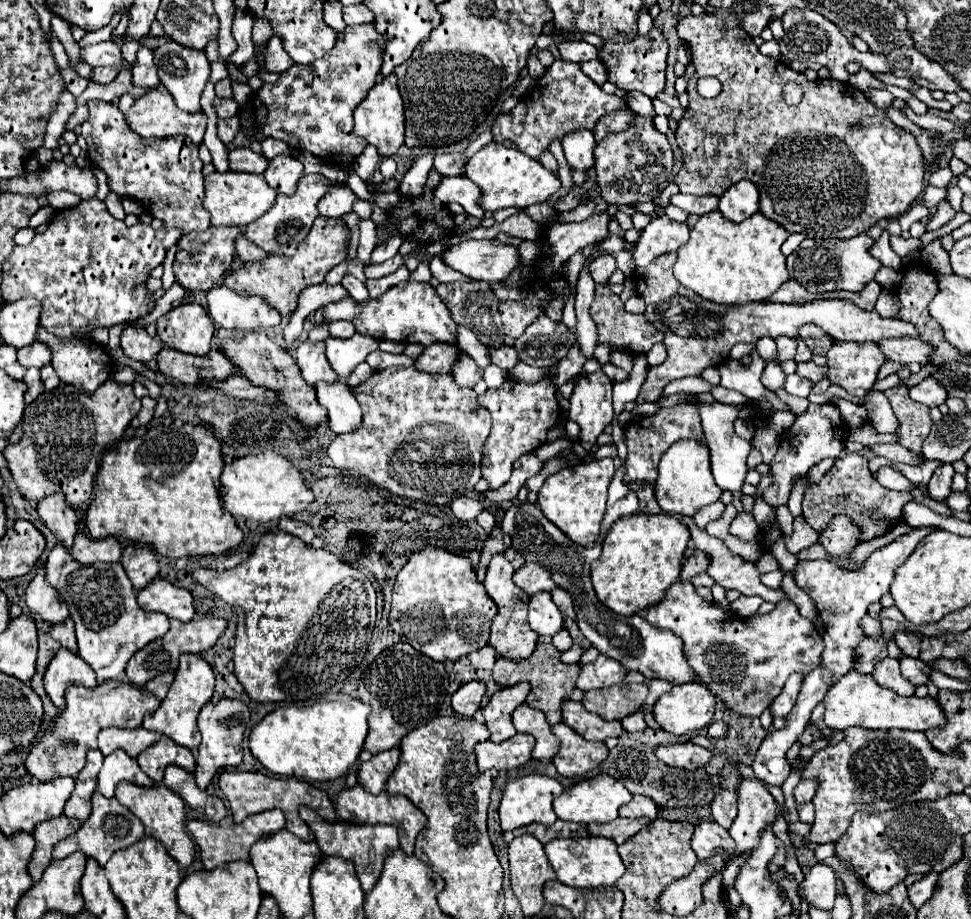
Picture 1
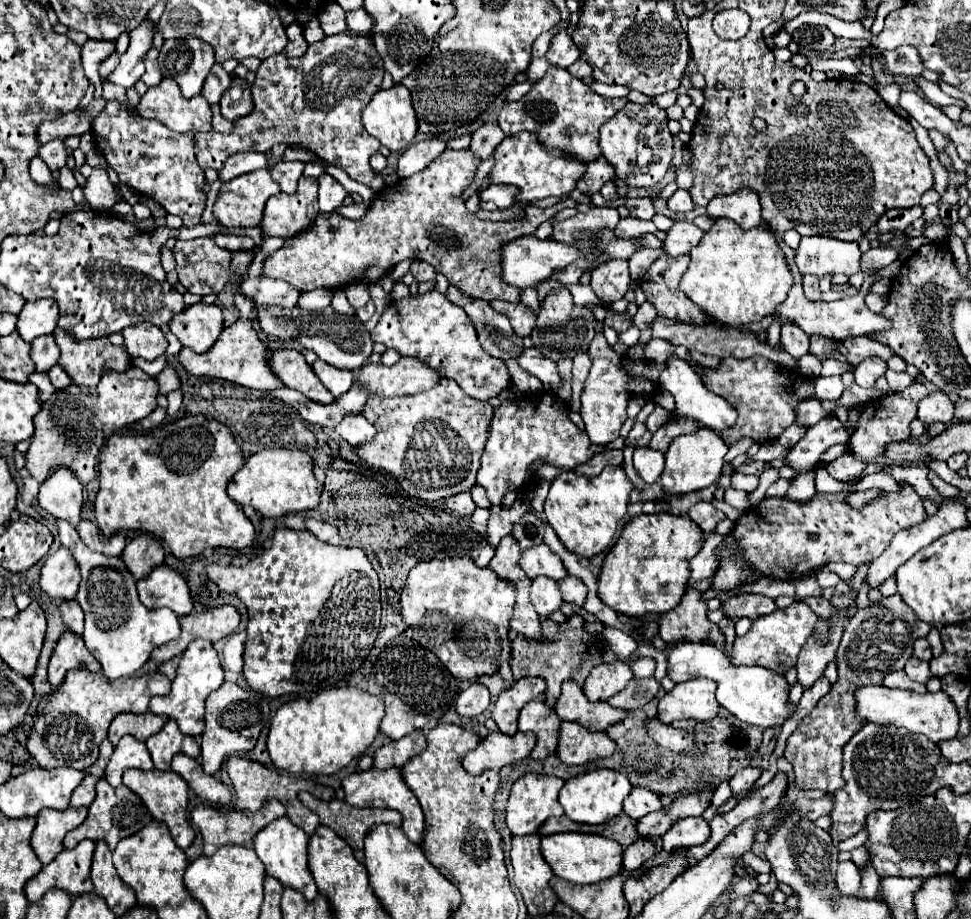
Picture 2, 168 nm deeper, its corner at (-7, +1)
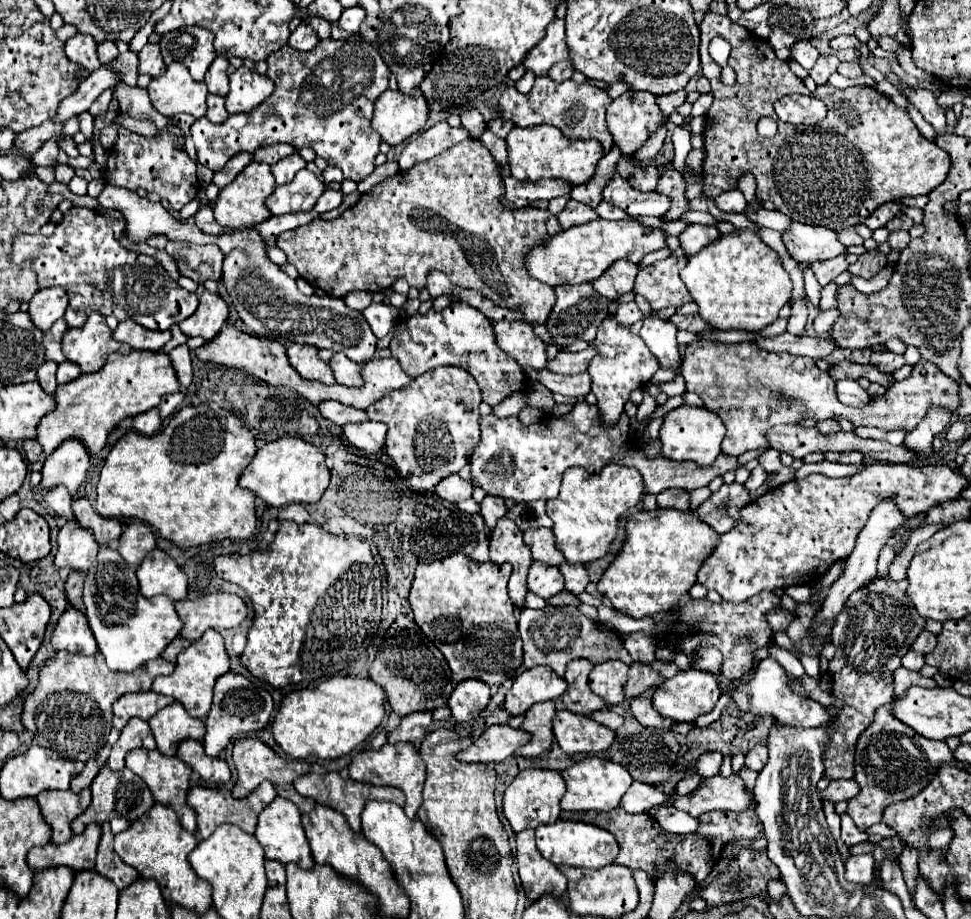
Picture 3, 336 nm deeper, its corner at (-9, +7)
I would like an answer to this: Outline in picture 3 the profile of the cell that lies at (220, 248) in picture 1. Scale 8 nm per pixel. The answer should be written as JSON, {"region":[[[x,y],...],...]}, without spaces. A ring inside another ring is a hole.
{"region":[[[170,241],[166,253],[174,257],[180,273],[198,283],[208,279],[220,281],[222,275],[222,251],[216,245],[190,245],[184,241]]]}

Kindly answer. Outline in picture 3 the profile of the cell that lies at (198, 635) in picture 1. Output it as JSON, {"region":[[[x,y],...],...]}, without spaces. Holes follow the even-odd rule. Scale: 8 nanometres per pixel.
{"region":[[[212,593],[198,599],[182,599],[176,601],[174,607],[184,621],[182,635],[190,641],[200,639],[210,627],[218,631],[238,627],[248,613],[246,603],[232,593]]]}

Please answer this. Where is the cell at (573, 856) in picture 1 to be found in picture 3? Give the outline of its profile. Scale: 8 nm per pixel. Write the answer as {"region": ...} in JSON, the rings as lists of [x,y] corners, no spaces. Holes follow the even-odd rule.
{"region":[[[558,819],[556,823],[536,827],[536,845],[538,851],[554,865],[572,865],[582,869],[600,869],[604,865],[614,863],[618,855],[618,843],[612,833],[600,829],[598,825],[566,821],[566,819]]]}

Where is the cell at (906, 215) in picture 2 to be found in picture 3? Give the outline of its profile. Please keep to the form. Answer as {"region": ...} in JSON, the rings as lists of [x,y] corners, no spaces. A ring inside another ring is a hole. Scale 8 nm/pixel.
{"region":[[[886,203],[886,205],[880,205],[878,209],[874,209],[874,213],[870,215],[870,219],[864,221],[864,223],[874,231],[874,229],[878,229],[878,227],[884,227],[890,219],[898,217],[898,215],[900,215],[900,209],[902,209],[900,203]]]}

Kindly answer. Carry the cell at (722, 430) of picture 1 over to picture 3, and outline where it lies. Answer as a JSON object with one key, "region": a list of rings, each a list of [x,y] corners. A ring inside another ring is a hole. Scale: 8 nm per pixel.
{"region":[[[644,319],[640,337],[648,349],[656,351],[656,359],[664,369],[674,369],[680,373],[680,355],[676,343],[676,327],[662,319]]]}

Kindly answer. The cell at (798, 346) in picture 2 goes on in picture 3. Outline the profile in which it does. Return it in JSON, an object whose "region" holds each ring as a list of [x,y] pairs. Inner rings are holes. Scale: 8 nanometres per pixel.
{"region":[[[806,299],[792,301],[792,315],[790,315],[790,319],[788,319],[788,333],[800,335],[800,333],[804,331],[806,319],[808,319],[808,307],[806,307]]]}

